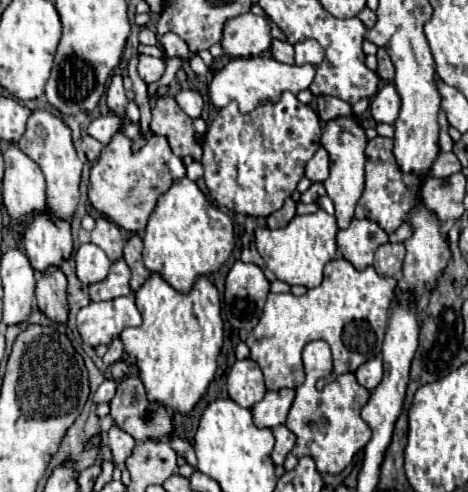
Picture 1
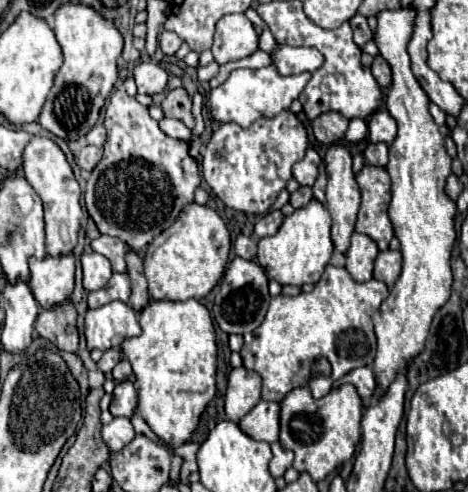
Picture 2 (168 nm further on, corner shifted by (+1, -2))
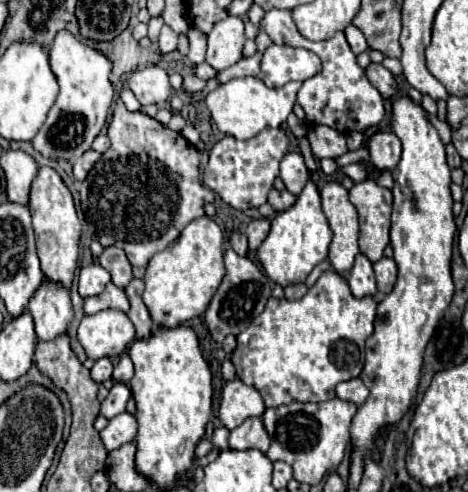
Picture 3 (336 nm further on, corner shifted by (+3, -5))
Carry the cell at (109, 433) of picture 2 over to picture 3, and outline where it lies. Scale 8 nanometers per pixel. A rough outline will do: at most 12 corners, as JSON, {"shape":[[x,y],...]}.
{"shape":[[129,412],[111,418],[101,430],[107,450],[137,436],[137,420]]}

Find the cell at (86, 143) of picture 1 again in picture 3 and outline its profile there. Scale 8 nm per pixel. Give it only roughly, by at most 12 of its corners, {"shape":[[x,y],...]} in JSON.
{"shape":[[87,150],[73,162],[75,180],[83,180],[101,154]]}

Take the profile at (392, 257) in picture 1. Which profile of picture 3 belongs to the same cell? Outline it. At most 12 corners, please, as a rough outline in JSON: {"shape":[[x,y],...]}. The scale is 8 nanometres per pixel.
{"shape":[[393,258],[373,264],[377,288],[385,296],[397,280]]}

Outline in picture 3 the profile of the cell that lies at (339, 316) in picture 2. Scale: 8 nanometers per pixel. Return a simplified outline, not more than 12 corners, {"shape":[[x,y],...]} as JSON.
{"shape":[[327,270],[237,336],[267,408],[325,402],[365,364],[377,302]]}

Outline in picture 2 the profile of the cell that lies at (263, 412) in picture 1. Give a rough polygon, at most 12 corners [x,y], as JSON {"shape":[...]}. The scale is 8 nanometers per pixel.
{"shape":[[259,401],[239,427],[255,441],[279,439],[281,405]]}

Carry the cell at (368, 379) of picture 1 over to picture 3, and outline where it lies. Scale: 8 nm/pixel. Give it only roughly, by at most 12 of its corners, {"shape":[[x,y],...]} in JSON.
{"shape":[[361,378],[341,382],[337,398],[361,406],[369,390]]}

